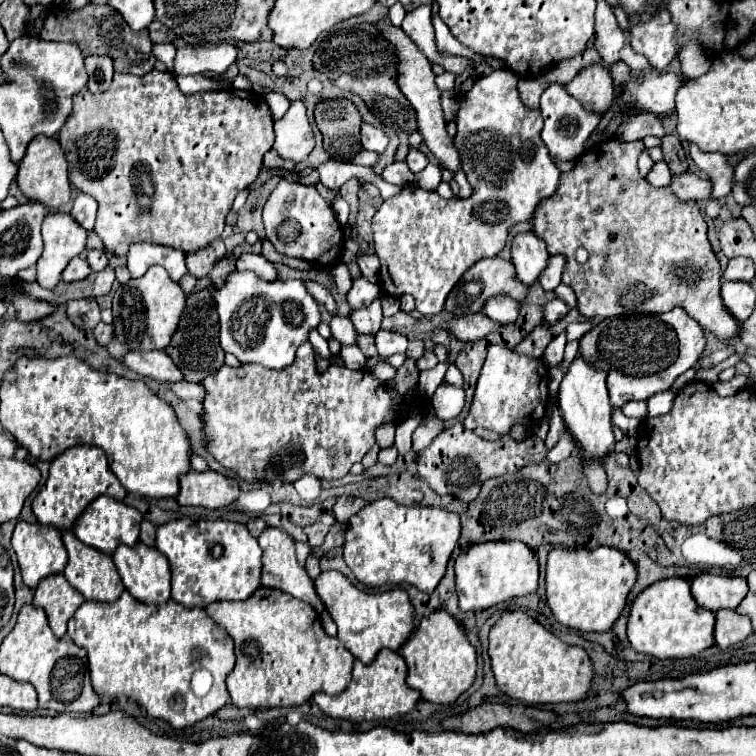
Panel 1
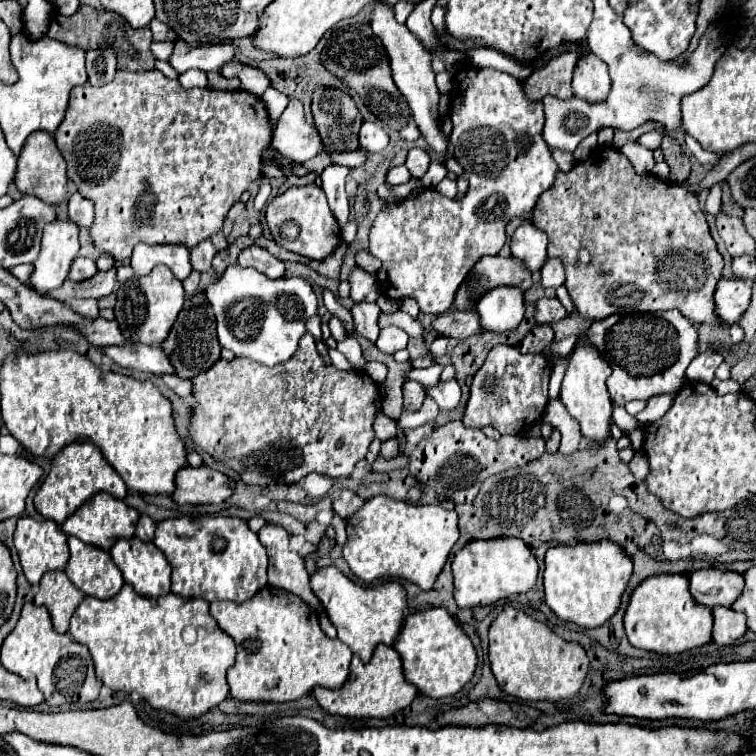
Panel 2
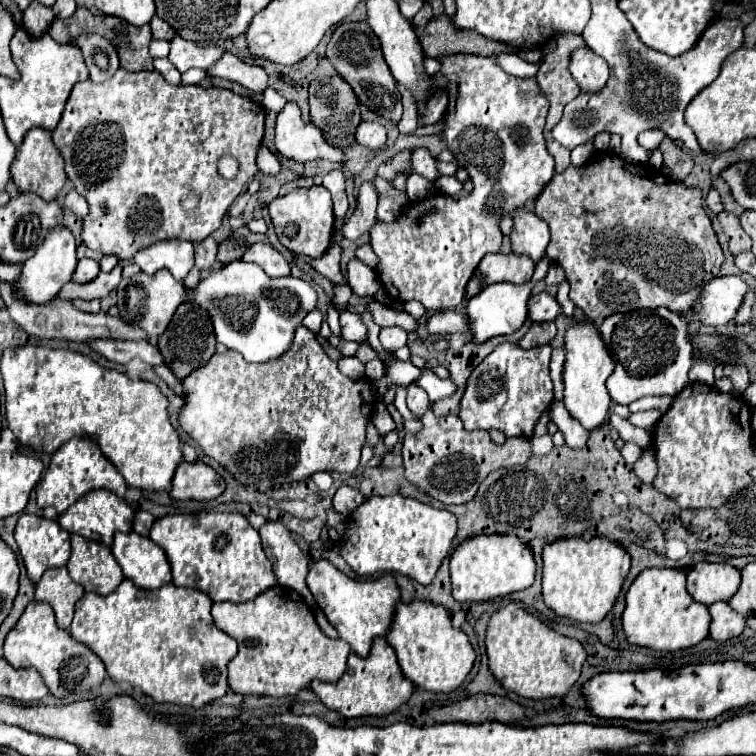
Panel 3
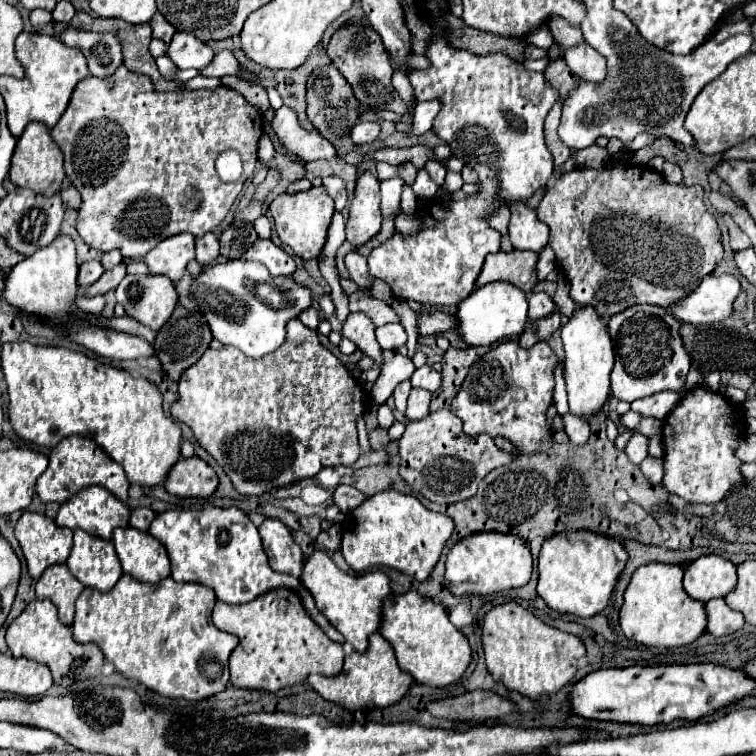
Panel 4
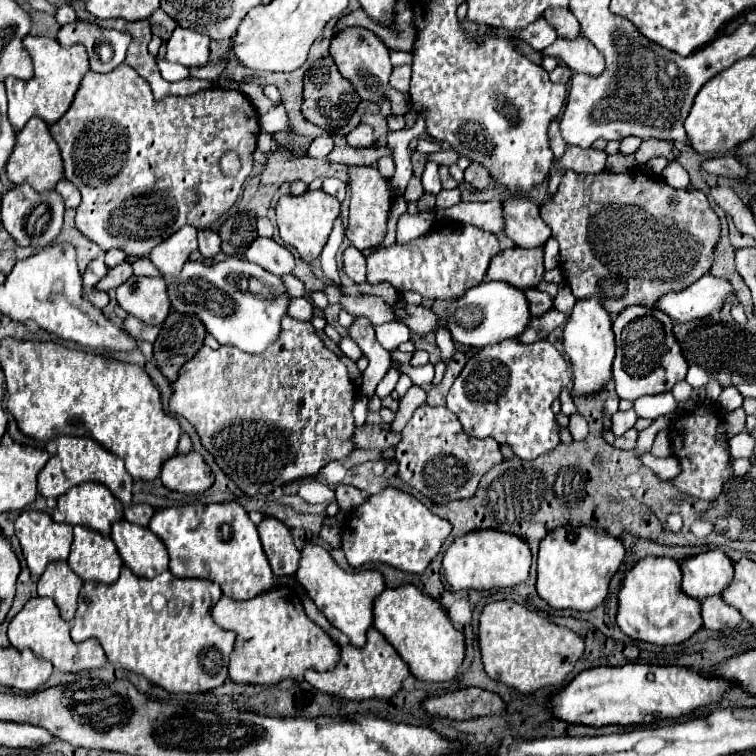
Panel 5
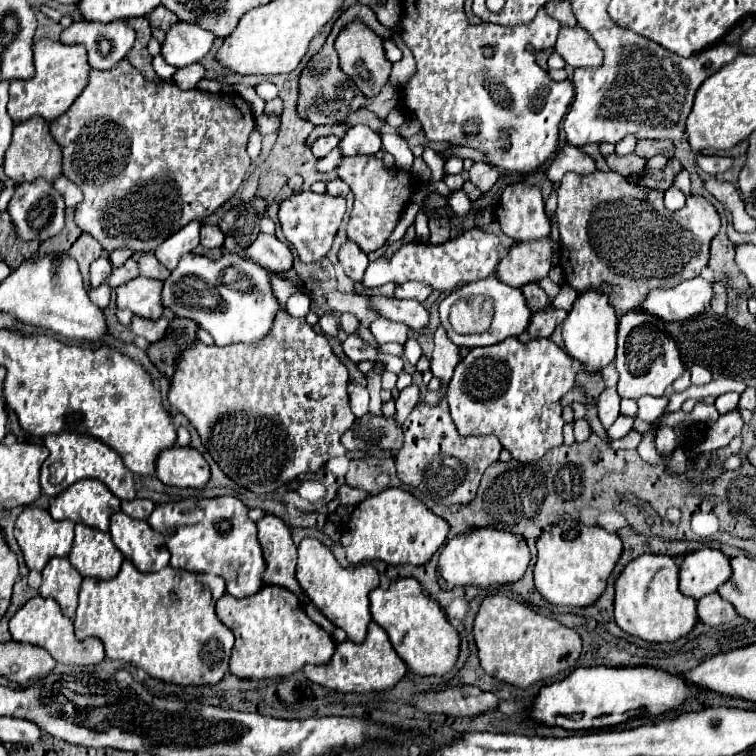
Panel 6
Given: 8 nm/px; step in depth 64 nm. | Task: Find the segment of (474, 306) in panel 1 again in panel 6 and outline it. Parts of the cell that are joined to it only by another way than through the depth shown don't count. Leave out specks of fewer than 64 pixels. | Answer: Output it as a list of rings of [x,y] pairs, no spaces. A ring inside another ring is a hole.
[[[550,238],[514,244],[506,258],[502,258],[496,266],[496,278],[504,280],[508,286],[522,288],[530,282],[540,282],[550,270],[550,256],[558,248]]]

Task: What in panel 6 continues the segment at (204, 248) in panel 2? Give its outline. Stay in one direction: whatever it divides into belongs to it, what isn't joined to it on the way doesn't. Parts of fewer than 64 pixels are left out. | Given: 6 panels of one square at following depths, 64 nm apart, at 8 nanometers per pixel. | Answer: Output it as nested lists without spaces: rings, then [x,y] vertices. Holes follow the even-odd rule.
[[[204,224],[204,226],[200,228],[200,244],[202,244],[202,248],[206,248],[206,250],[220,248],[222,242],[224,242],[224,234],[220,232],[218,226],[208,226],[208,224]]]

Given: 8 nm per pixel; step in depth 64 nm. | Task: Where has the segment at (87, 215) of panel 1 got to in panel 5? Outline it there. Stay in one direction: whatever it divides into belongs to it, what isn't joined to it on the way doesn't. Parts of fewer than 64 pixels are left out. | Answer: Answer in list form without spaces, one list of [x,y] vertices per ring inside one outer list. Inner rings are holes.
[[[60,180],[58,186],[56,186],[56,192],[62,194],[66,208],[76,208],[80,204],[80,192],[78,192],[78,188],[72,182]]]

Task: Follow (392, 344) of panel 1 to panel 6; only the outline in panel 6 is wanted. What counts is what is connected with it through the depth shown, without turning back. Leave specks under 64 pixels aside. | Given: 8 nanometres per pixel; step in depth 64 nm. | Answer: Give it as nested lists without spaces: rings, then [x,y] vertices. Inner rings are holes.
[[[386,318],[374,320],[370,324],[370,330],[372,330],[372,334],[374,334],[374,338],[376,338],[378,344],[388,344],[388,342],[404,344],[406,338],[408,338],[408,326],[404,326],[400,322],[386,320]]]

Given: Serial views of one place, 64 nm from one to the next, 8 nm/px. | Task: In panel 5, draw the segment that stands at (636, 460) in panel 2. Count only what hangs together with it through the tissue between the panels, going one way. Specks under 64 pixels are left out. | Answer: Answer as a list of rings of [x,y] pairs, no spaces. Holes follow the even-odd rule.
[[[650,452],[644,454],[642,458],[642,464],[648,466],[648,470],[652,470],[656,476],[660,476],[662,480],[670,480],[674,478],[678,472],[680,472],[680,466],[676,462],[674,456],[666,456],[666,458],[654,458]]]

